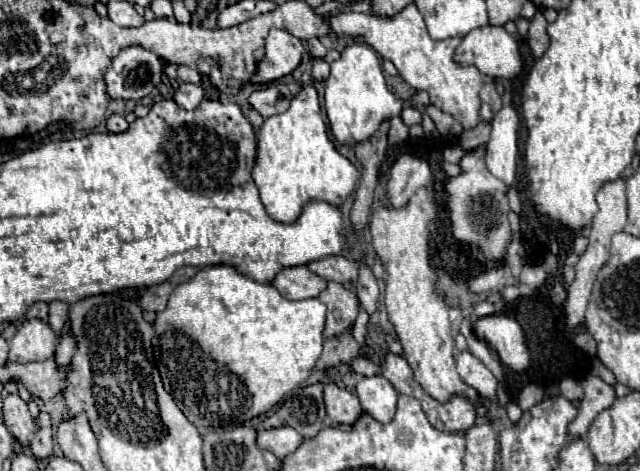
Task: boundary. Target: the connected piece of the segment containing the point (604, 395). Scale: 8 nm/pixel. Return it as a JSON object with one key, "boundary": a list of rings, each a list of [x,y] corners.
{"boundary":[[[588,375],[584,381],[584,399],[580,401],[580,413],[578,417],[570,423],[570,433],[576,437],[584,437],[590,423],[598,413],[608,409],[616,401],[616,391],[612,385],[604,383],[596,375]]]}

